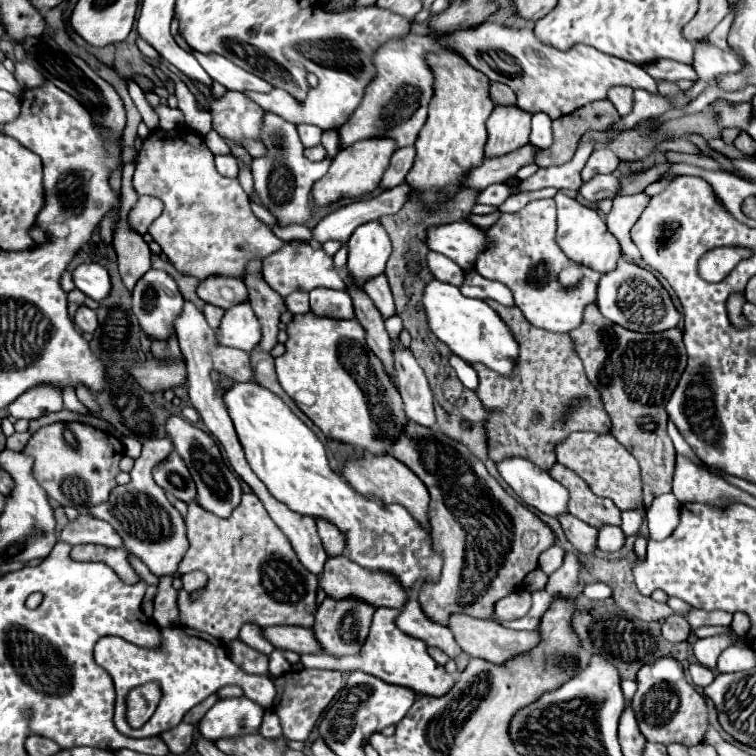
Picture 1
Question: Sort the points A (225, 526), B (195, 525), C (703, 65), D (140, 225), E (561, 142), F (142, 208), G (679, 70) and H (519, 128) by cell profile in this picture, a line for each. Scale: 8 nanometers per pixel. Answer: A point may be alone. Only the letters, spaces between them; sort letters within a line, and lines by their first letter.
A B
C
D F
E
G
H

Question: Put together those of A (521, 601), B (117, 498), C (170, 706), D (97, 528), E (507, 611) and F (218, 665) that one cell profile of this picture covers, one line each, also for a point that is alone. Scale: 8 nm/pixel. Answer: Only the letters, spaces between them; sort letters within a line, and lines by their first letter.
A E
B
C F
D

